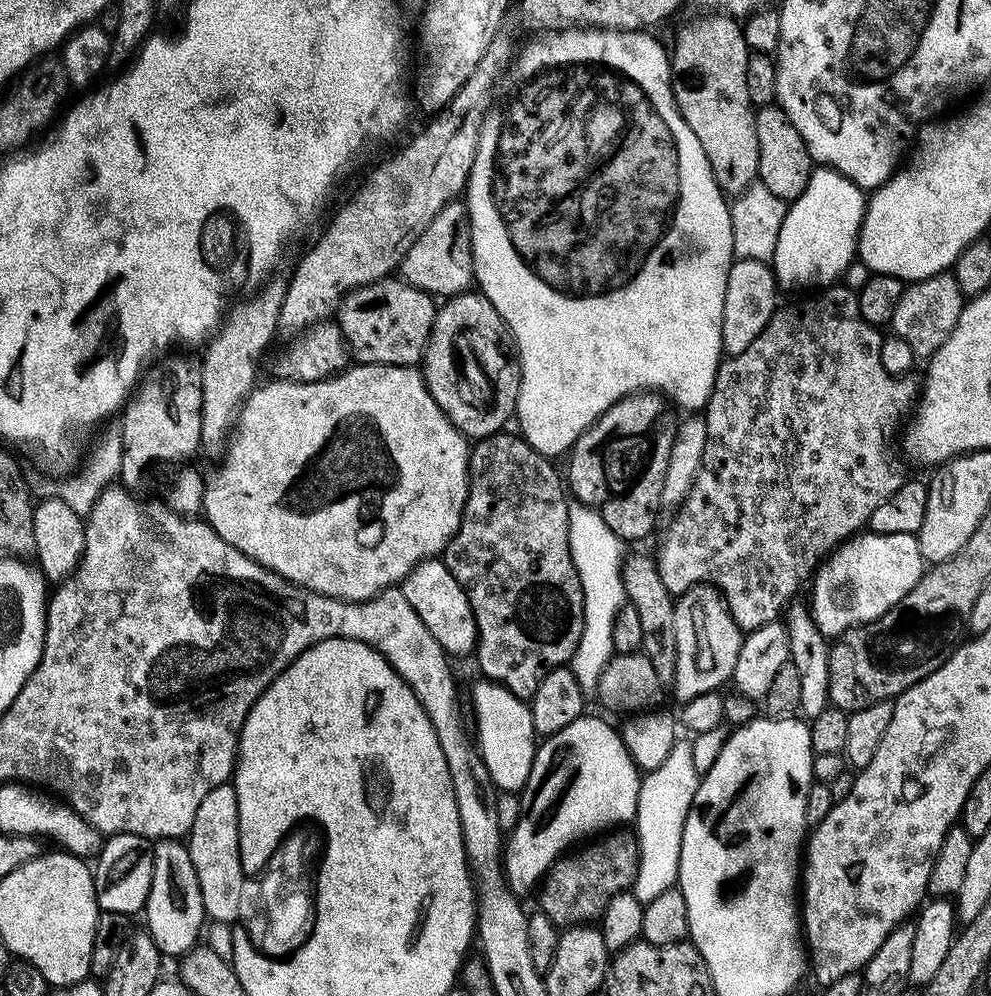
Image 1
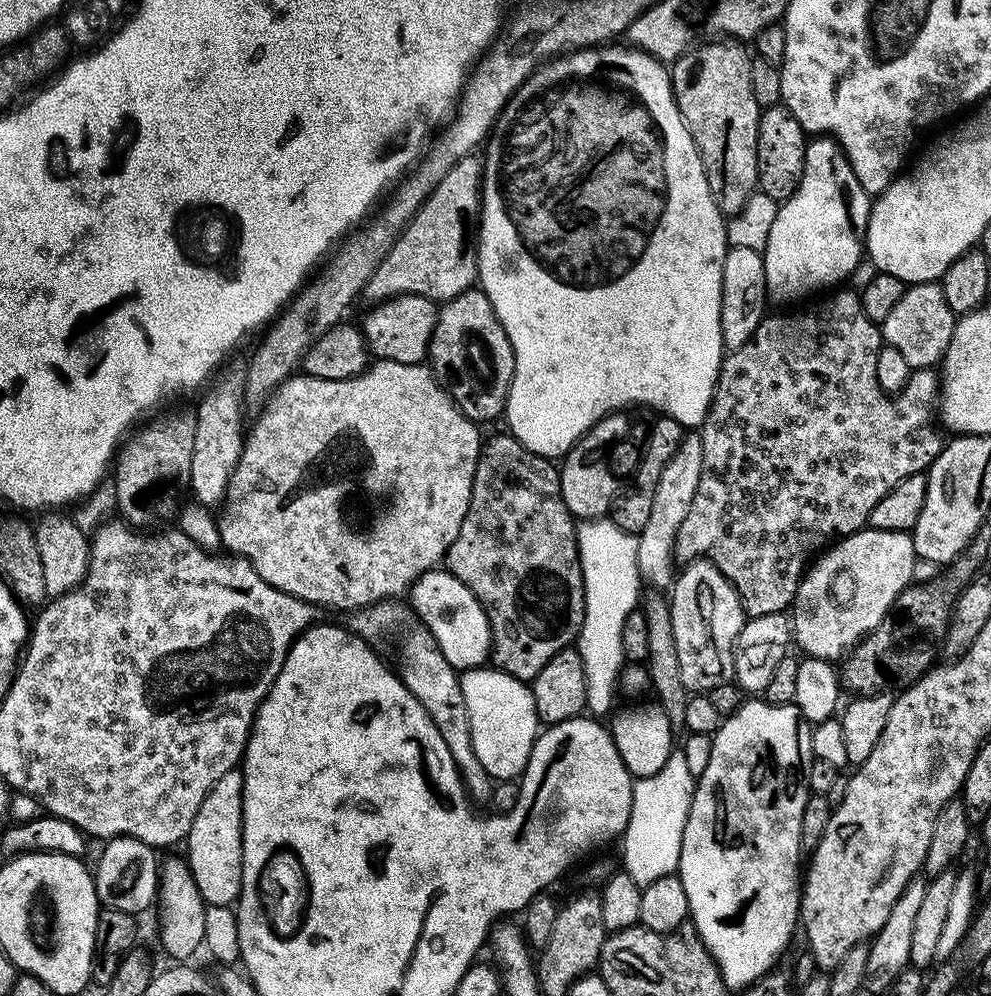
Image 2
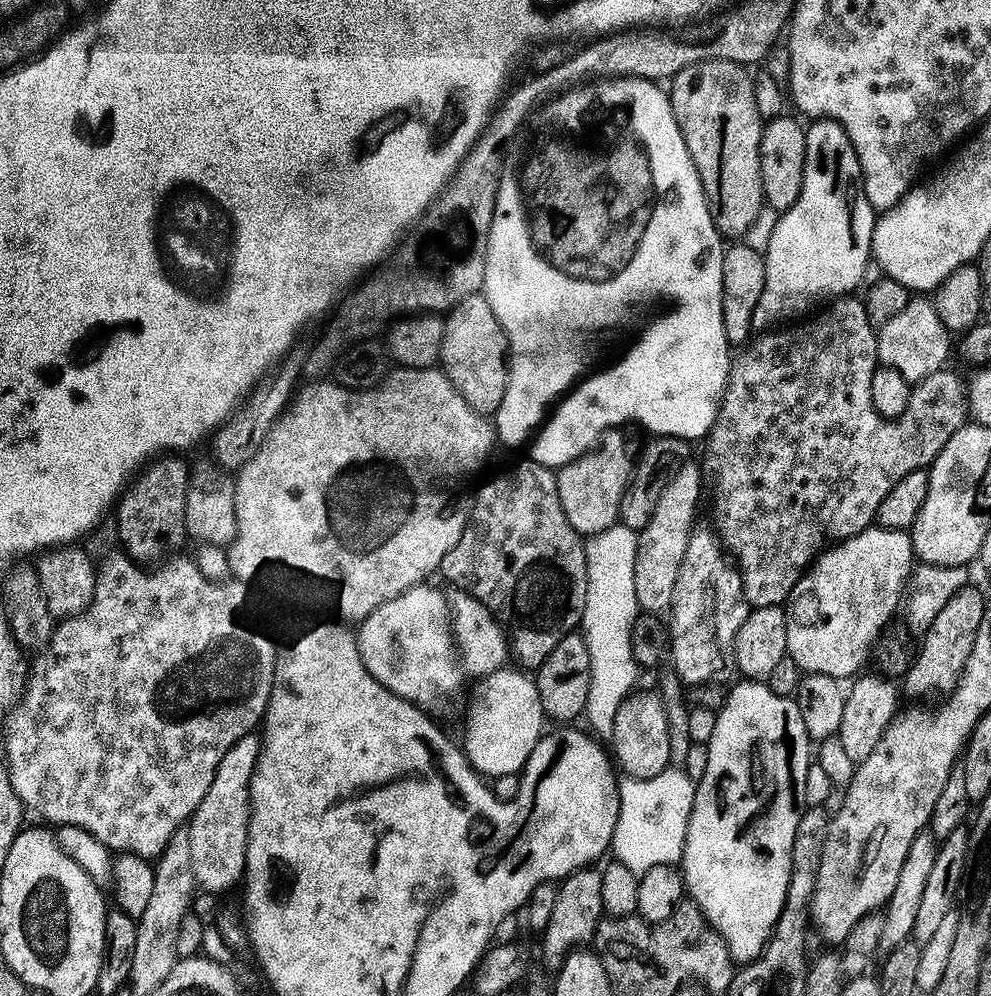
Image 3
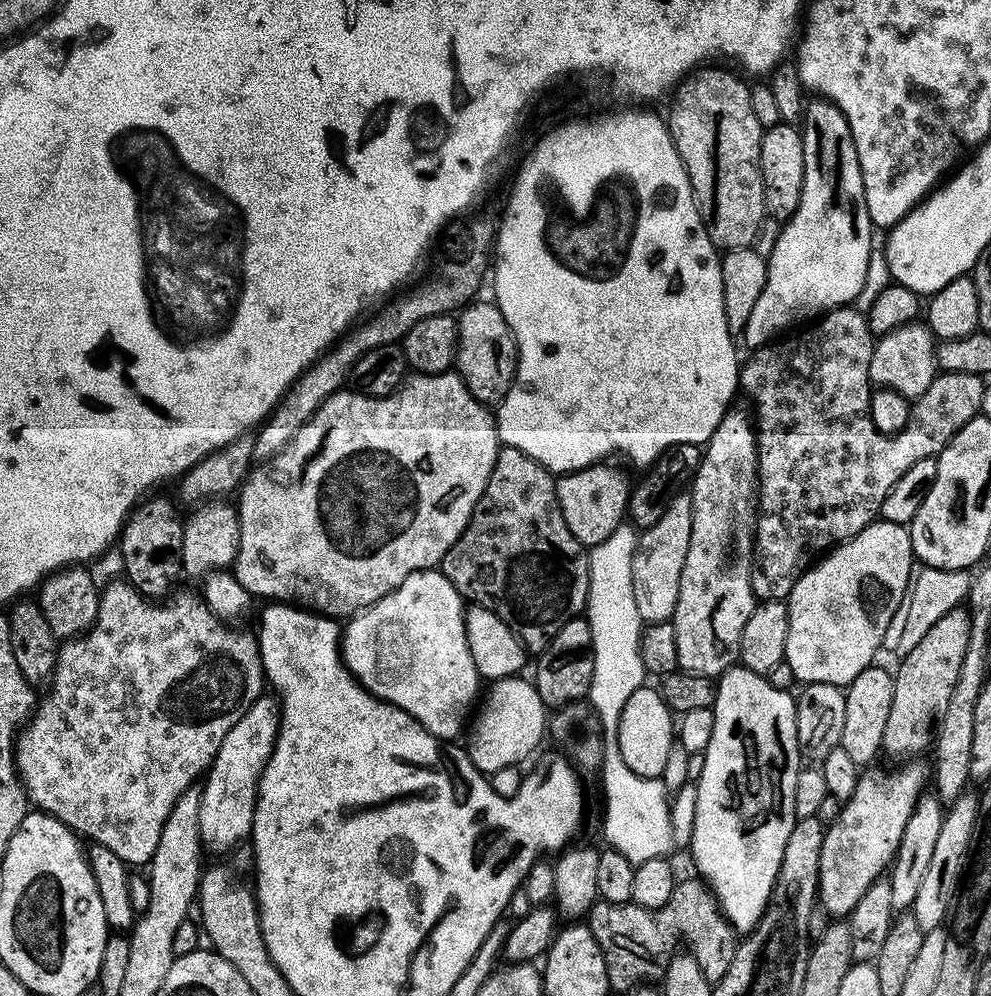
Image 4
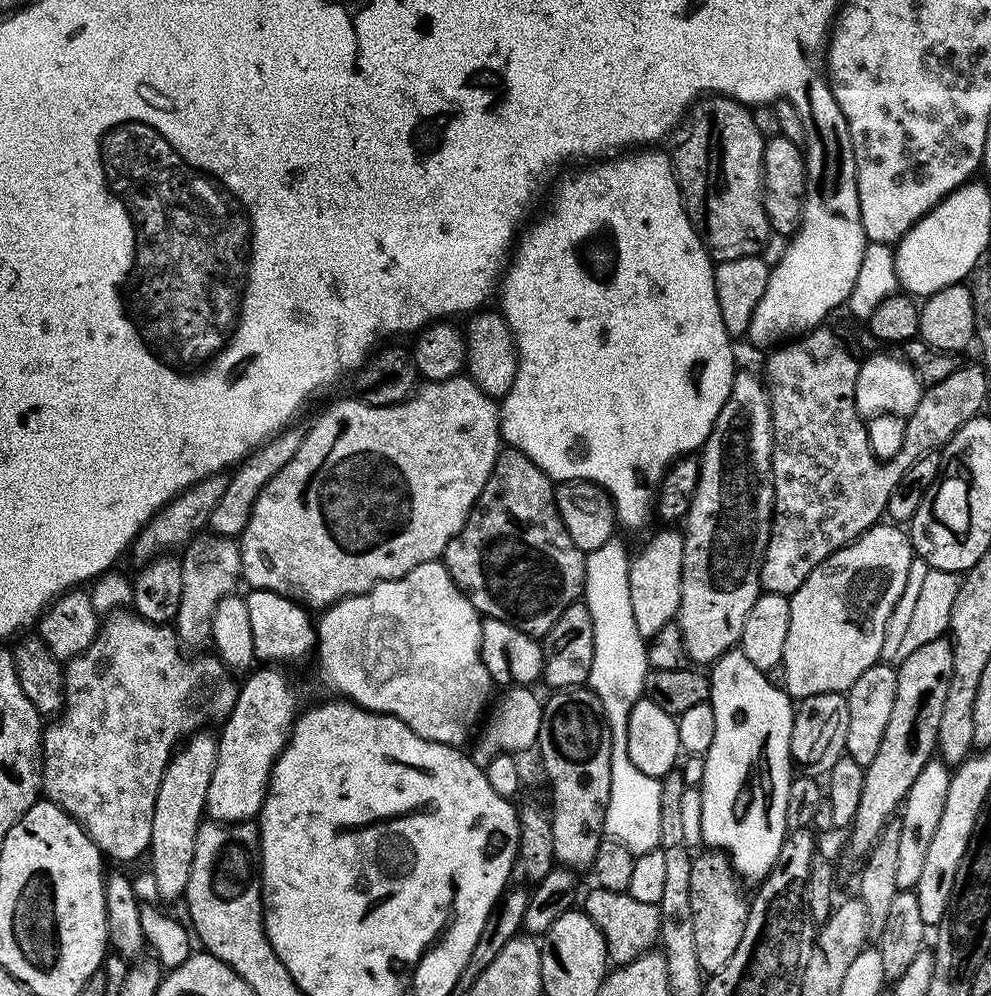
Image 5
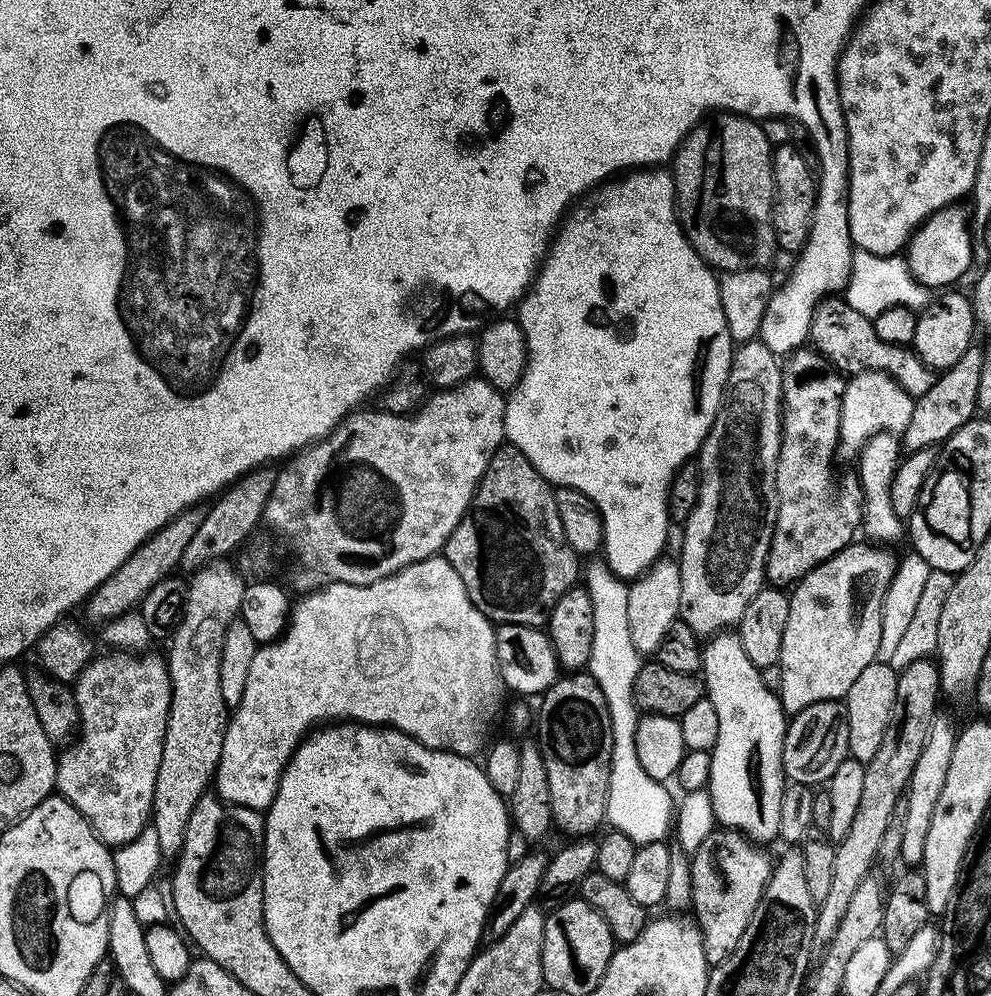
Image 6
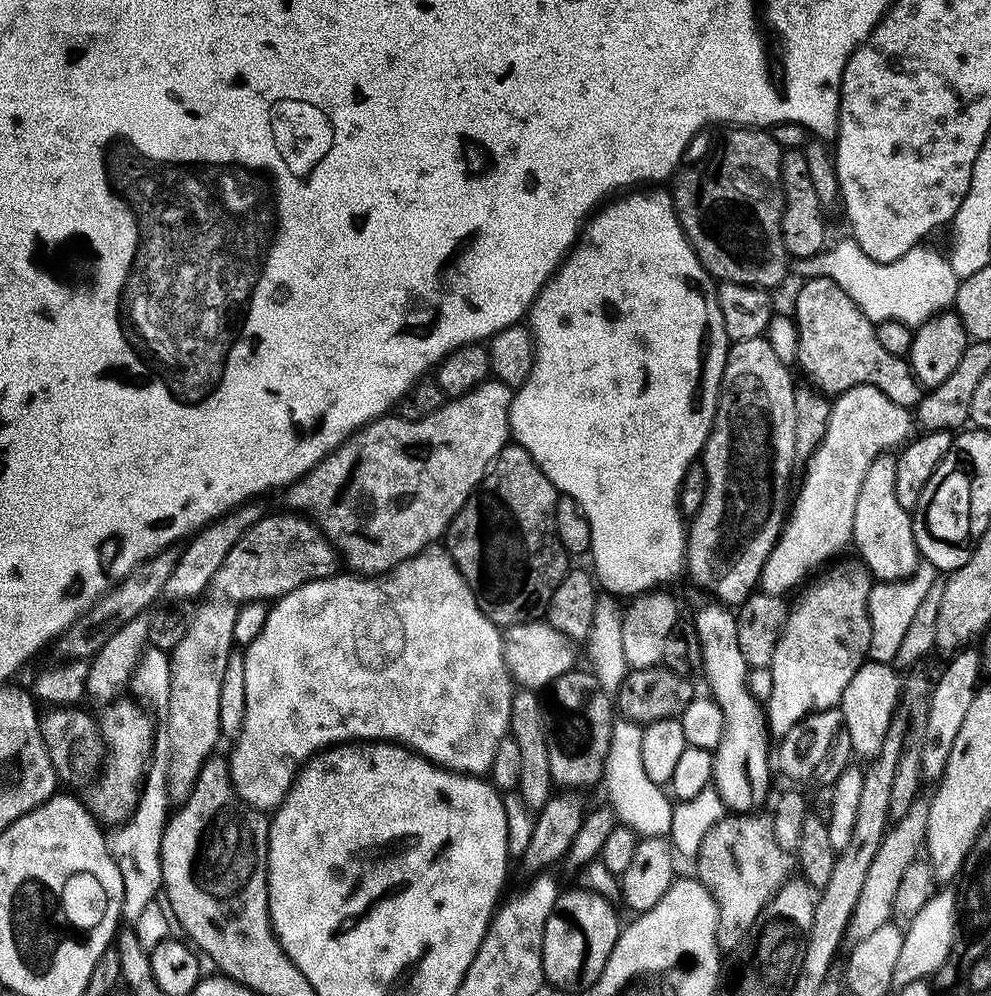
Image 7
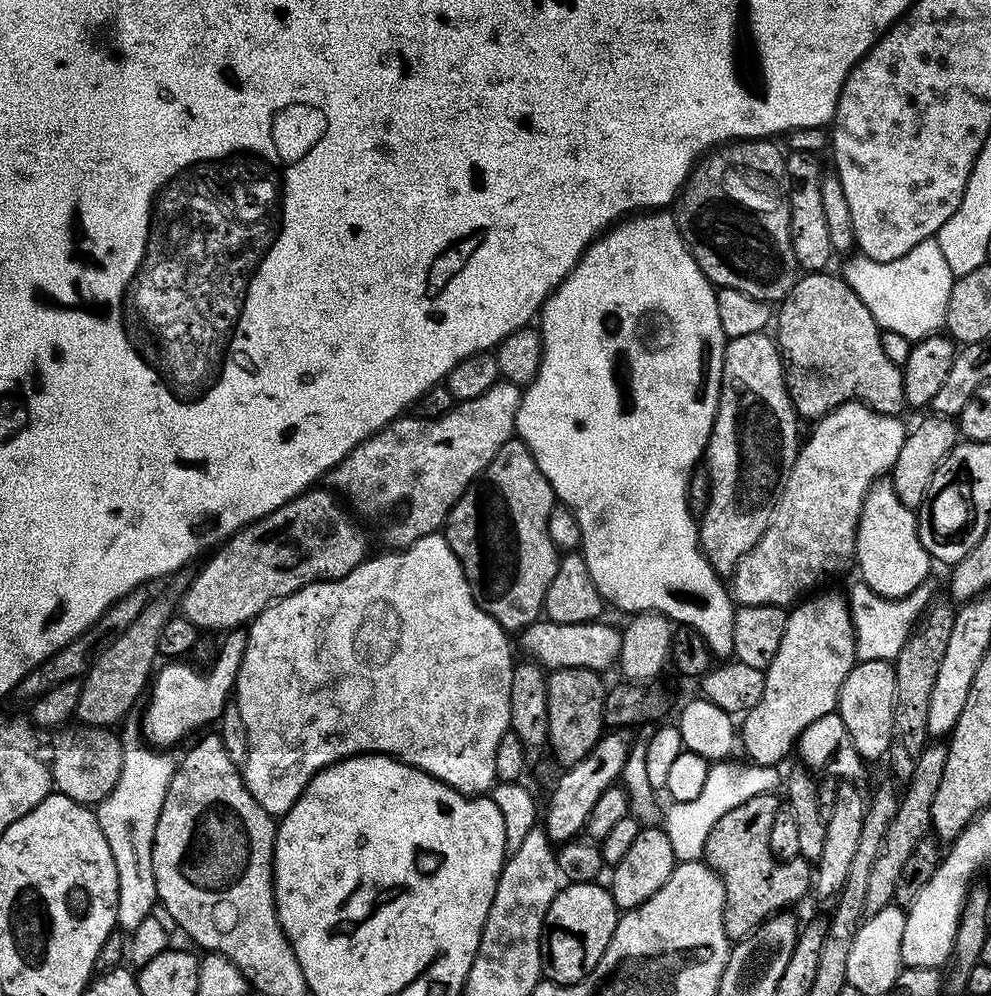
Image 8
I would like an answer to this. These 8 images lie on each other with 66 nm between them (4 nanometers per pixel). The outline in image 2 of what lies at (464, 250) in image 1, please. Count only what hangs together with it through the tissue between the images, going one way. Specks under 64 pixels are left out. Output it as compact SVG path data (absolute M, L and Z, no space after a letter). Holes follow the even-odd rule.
M476 154L463 156L446 174L446 178L436 184L436 189L392 244L386 258L382 258L382 262L366 282L362 293L363 299L372 300L368 302L379 302L391 300L394 296L425 296L437 302L447 302L473 287L478 280L476 250L480 227L480 190L483 183L483 159Z

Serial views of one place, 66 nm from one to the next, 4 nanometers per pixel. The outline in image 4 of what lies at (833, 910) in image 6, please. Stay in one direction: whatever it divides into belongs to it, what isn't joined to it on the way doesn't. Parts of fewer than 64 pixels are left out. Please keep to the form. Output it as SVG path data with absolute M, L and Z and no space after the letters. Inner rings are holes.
M959 606L942 615L938 622L919 640L918 646L899 661L900 669L894 672L894 702L890 702L890 718L886 718L886 734L882 734L883 751L904 762L916 758L919 752L933 747L936 725L962 670L966 646L970 642L972 618L967 607Z

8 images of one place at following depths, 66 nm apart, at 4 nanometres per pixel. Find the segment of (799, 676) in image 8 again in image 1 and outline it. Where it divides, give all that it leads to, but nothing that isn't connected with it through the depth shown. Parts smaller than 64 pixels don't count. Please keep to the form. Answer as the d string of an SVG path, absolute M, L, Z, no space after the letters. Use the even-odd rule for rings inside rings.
M877 532L857 534L839 545L811 577L812 621L826 638L841 636L848 628L858 624L869 624L871 620L877 620L889 612L920 581L925 571L926 561L920 555L920 541L916 536Z

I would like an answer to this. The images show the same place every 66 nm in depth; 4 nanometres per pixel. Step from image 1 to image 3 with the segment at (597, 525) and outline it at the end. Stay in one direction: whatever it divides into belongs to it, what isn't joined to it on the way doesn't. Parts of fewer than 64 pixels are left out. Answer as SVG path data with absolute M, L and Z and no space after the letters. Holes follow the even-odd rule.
M617 522L585 543L586 562L588 563L588 589L586 590L586 606L582 621L582 635L590 650L590 698L586 698L584 716L588 720L589 729L602 742L611 741L613 736L614 718L621 702L631 693L636 680L638 666L630 654L630 630L634 626L638 609L634 594L634 562L636 561L637 529L627 528Z

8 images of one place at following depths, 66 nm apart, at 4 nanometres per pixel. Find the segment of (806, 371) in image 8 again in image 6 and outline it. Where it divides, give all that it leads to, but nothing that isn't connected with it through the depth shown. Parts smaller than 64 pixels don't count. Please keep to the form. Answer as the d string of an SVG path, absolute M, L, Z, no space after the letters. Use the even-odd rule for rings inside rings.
M825 298L812 315L811 343L817 352L841 374L857 372L884 372L892 376L913 398L918 398L934 386L937 373L921 358L915 348L903 344L882 342L874 330L871 319L854 310L844 298Z

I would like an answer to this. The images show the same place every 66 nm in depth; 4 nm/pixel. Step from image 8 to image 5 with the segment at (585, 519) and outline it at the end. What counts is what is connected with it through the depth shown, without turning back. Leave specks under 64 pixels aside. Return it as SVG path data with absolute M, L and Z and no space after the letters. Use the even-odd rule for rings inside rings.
M632 150L615 158L601 159L591 166L581 167L584 169L577 176L568 176L560 185L557 183L552 205L540 220L545 234L540 236L536 224L523 229L502 280L502 315L516 337L516 350L520 354L520 369L516 371L514 386L502 397L500 435L503 443L525 452L553 481L591 480L599 484L612 497L621 529L640 528L647 522L648 512L650 516L654 508L654 489L660 479L673 460L695 453L707 440L738 371L738 365L732 361L733 341L726 326L722 326L722 314L718 310L713 257L700 241L684 209L684 194L676 181L676 169L669 153L652 151L656 150ZM739 650L722 654L722 658L718 658L715 664L711 665L710 681L710 703L714 710L714 742L710 742L710 750L703 757L705 774L702 787L700 788L700 801L702 802L702 834L700 839L709 849L719 850L721 853L726 854L732 865L732 871L736 873L737 877L744 879L745 876L748 880L759 882L767 876L768 871L774 866L774 858L778 858L778 850L782 850L784 837L790 831L786 822L786 802L790 799L790 782L794 778L794 761L792 759L792 751L790 750L794 704L785 689L772 686L768 681L767 675L760 672L758 666L754 666L754 662L750 662L750 658L746 658L746 654L742 654Z

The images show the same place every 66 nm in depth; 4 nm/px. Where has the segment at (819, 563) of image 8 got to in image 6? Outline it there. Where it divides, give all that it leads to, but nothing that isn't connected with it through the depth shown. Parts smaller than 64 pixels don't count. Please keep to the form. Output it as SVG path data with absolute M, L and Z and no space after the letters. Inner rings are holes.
M857 372L844 385L839 451L855 457L864 444L879 432L903 434L910 426L916 400L892 376L884 372Z

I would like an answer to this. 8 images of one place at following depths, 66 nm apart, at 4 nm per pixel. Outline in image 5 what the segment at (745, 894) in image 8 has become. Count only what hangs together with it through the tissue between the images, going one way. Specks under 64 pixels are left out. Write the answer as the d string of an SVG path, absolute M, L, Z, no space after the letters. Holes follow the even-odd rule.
M704 850L704 853L693 855L690 870L690 906L694 922L694 942L700 970L711 974L722 970L730 958L734 958L734 950L738 950L738 942L742 942L744 927L748 921L749 901L740 893L738 877L732 871L732 865L719 851Z

